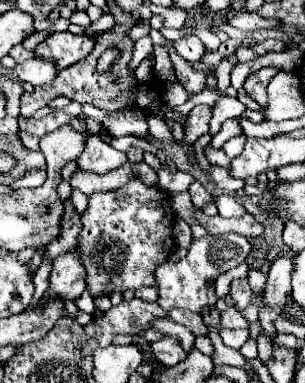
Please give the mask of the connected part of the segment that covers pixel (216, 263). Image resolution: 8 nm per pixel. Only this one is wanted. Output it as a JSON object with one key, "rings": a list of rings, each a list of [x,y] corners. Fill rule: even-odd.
{"rings":[[[226,233],[220,237],[206,235],[200,239],[192,239],[188,255],[182,261],[178,261],[178,263],[166,261],[156,267],[154,275],[156,275],[156,283],[158,283],[158,291],[160,291],[158,305],[164,311],[178,307],[178,309],[190,309],[194,313],[200,313],[204,307],[214,305],[218,301],[218,297],[216,297],[214,289],[206,285],[206,281],[216,279],[220,273],[240,265],[248,257],[250,249],[252,249],[250,241],[238,233]]]}

